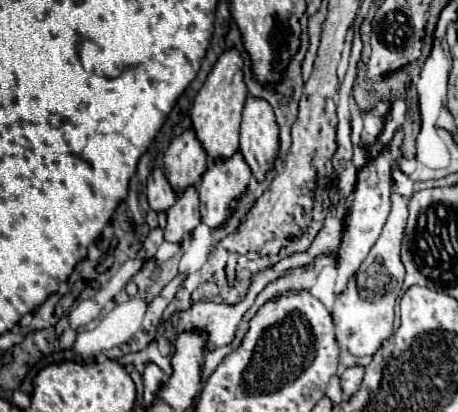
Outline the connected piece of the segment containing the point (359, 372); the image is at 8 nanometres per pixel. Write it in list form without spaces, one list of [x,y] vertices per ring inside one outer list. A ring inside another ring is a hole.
[[[358,365],[348,367],[348,369],[342,373],[342,377],[340,377],[344,393],[346,393],[346,395],[354,395],[354,393],[360,389],[362,377],[364,377],[364,367],[358,367]]]

